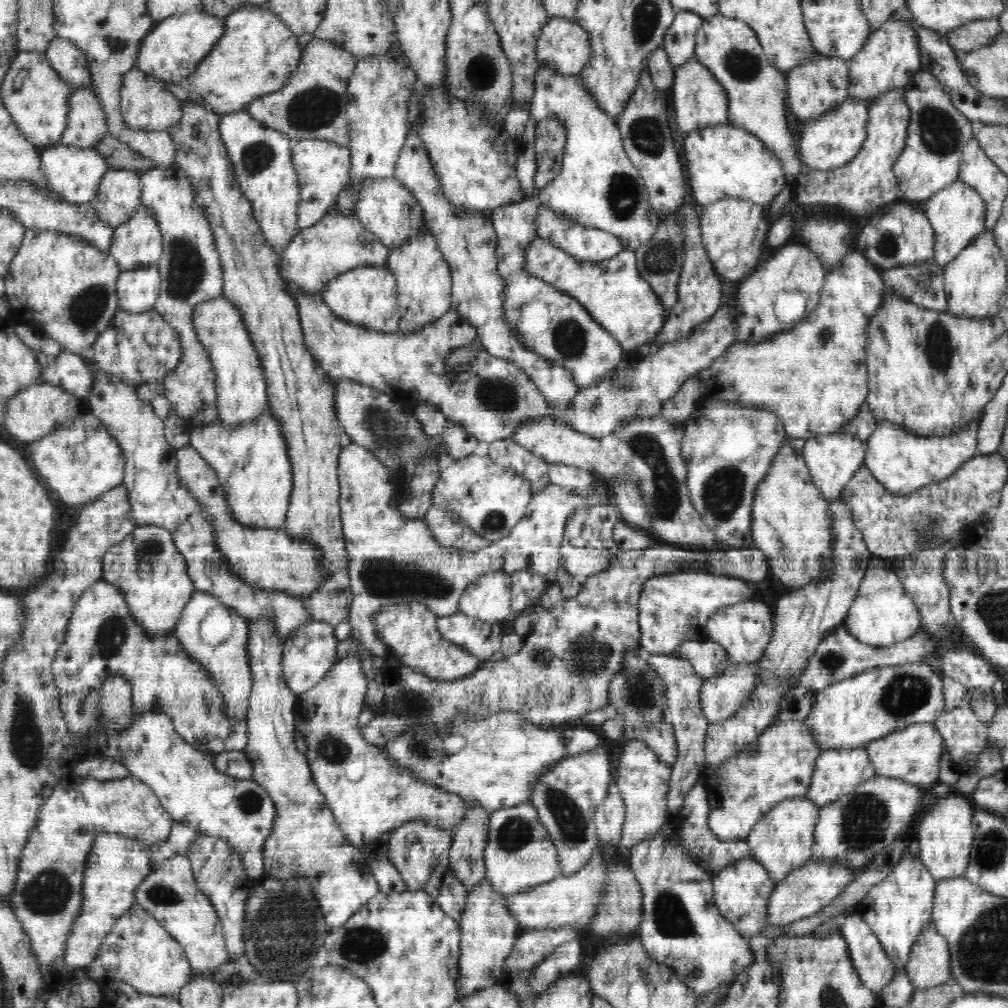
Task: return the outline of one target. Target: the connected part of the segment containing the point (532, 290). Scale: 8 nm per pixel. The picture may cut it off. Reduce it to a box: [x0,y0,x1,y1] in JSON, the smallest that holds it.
[491,197,624,392]

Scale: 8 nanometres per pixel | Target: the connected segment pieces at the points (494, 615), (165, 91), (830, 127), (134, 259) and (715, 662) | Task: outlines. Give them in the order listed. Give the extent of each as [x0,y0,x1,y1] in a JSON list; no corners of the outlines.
[[458,572,513,622],[119,68,182,134],[797,98,870,171],[109,205,163,272],[670,638,731,680]]

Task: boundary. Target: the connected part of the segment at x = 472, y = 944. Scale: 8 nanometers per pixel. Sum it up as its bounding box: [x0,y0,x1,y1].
[458,878,522,1002]

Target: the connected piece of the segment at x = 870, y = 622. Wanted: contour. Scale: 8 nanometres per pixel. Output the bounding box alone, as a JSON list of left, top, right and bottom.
[842,568,920,646]

